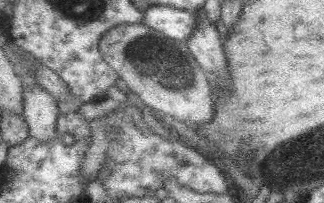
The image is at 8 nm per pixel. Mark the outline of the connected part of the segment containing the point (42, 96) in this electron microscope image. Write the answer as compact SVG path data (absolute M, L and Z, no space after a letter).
M39 85L23 89L22 117L27 123L28 134L35 140L46 141L57 137L54 132L58 108L55 99Z

